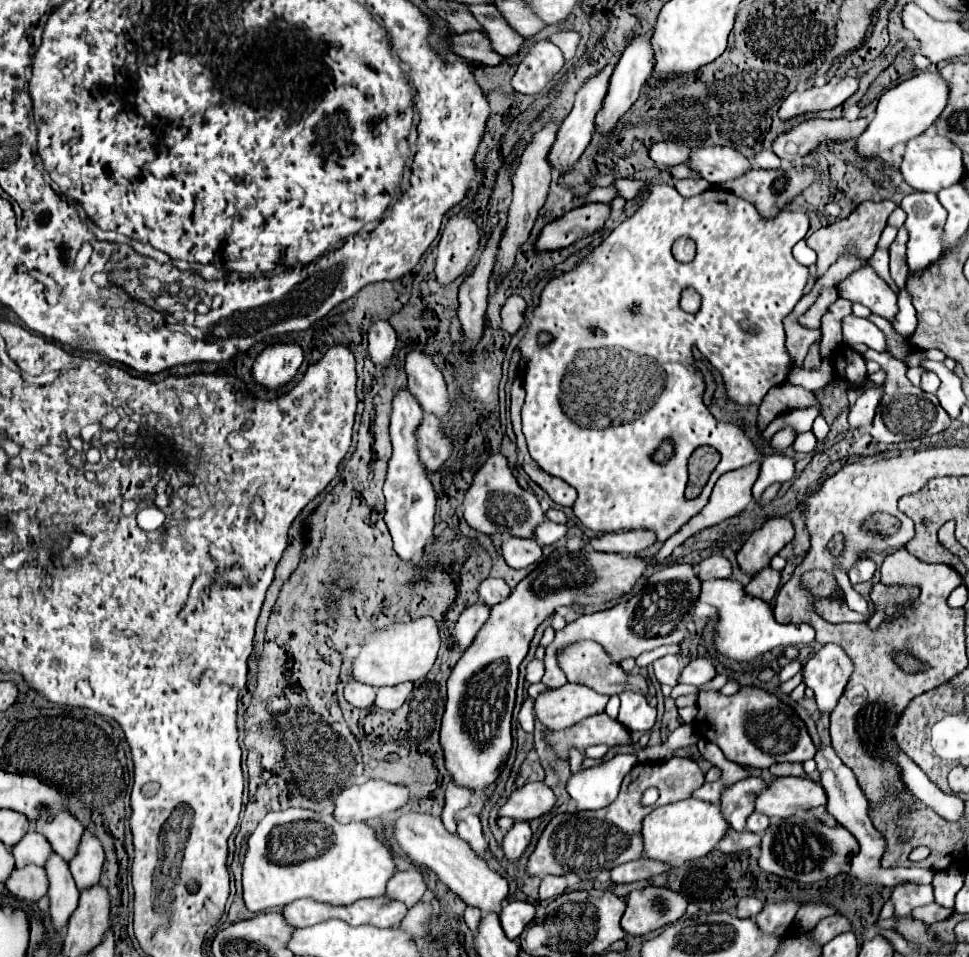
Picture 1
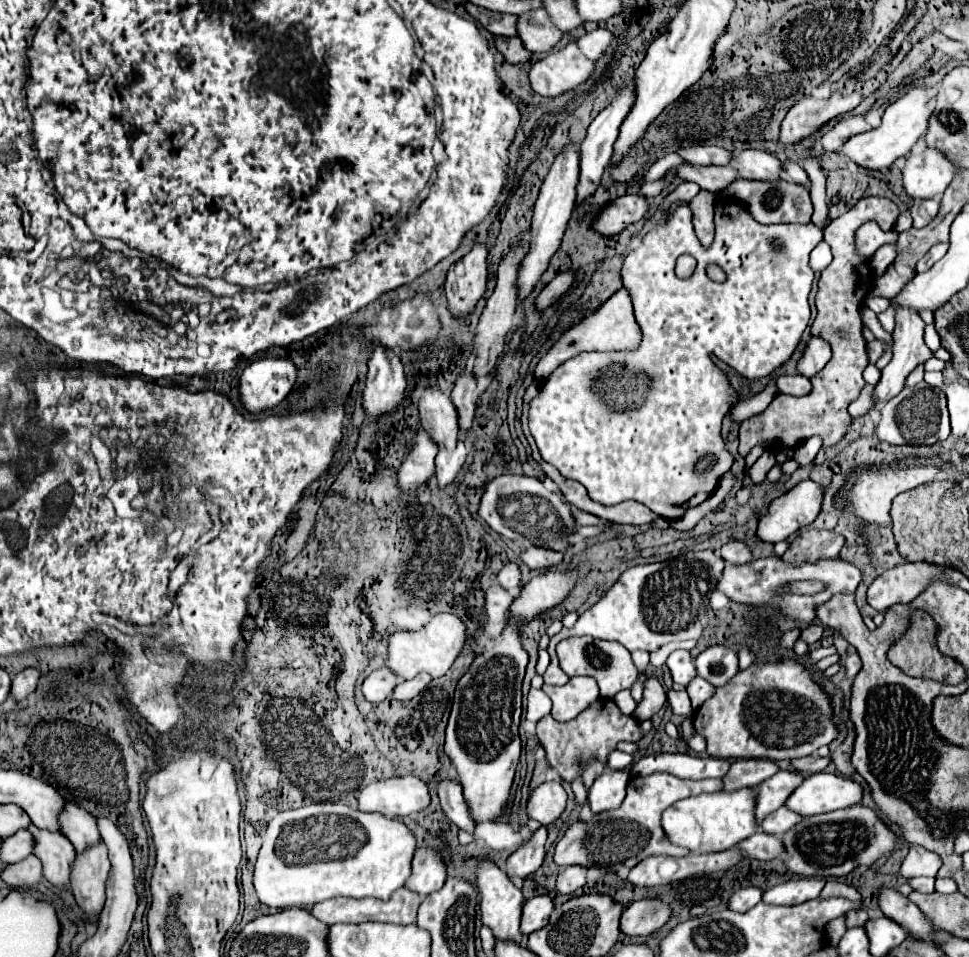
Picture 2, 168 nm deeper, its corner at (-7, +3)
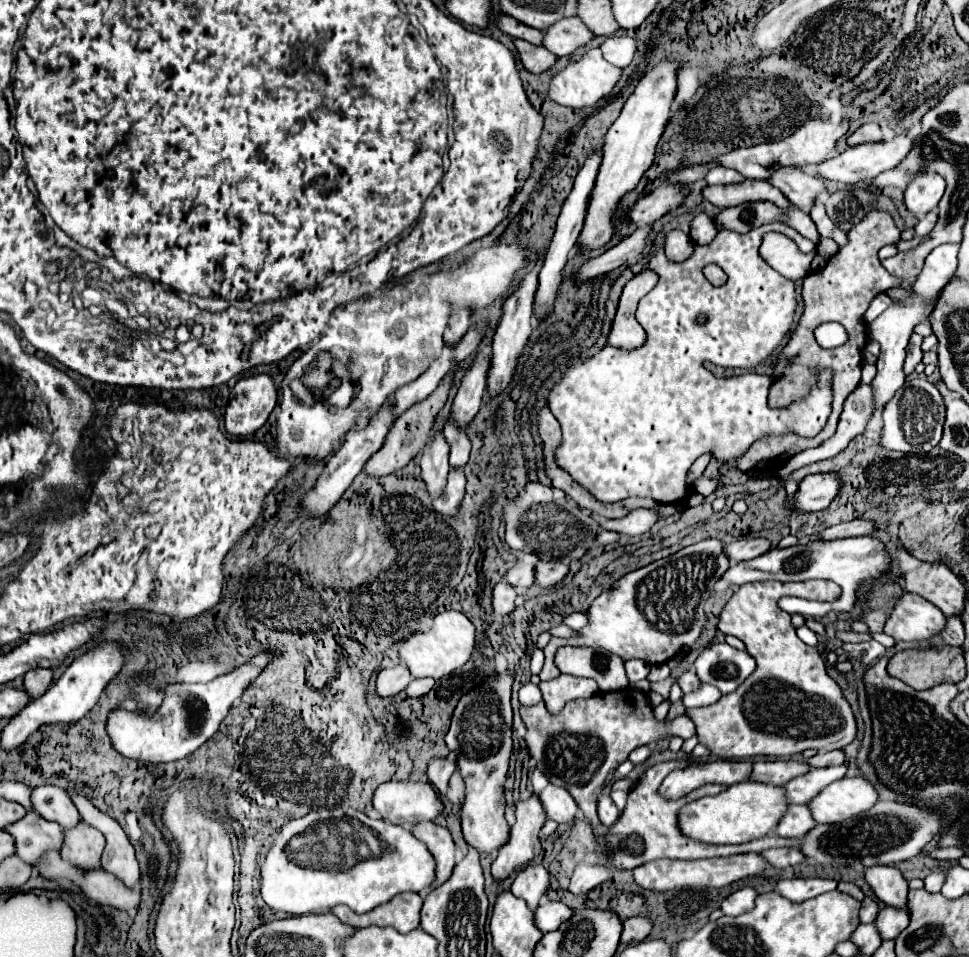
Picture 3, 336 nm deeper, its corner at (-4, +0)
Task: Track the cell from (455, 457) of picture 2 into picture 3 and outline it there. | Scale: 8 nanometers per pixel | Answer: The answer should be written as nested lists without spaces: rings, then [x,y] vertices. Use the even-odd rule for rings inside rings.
[[[450,468],[444,492],[436,500],[432,500],[434,510],[442,512],[442,514],[456,514],[456,510],[464,498],[464,484],[466,484],[464,470],[462,468]]]

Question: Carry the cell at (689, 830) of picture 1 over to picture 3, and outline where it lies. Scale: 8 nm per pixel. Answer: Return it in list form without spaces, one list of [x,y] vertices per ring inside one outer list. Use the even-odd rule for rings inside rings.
[[[740,782],[728,786],[724,792],[710,796],[710,798],[700,798],[690,804],[686,804],[678,812],[678,824],[680,830],[684,832],[686,838],[704,842],[704,844],[742,844],[750,842],[756,838],[766,836],[772,832],[786,812],[786,796],[784,788],[772,786],[772,784],[762,784],[762,782]]]

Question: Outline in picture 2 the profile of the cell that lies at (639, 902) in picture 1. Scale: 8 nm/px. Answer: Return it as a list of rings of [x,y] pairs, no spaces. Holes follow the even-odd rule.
[[[641,899],[625,907],[621,931],[625,935],[651,935],[671,917],[671,905],[661,899]]]

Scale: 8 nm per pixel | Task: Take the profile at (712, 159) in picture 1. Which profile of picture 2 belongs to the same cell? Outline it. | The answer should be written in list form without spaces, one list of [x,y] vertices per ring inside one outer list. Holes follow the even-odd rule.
[[[735,151],[735,161],[731,163],[743,179],[757,179],[757,181],[771,181],[777,183],[783,179],[783,163],[765,151]]]

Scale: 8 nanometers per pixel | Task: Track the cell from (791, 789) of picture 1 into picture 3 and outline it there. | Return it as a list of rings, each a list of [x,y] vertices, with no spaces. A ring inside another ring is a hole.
[[[862,776],[840,778],[828,784],[816,798],[808,802],[808,808],[816,822],[834,824],[850,816],[862,814],[872,808],[878,800],[878,794],[870,782]]]

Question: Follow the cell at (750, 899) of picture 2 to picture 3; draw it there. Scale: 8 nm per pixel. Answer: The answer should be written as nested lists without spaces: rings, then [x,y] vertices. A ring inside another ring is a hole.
[[[742,888],[734,894],[730,894],[724,902],[722,902],[722,912],[726,916],[740,916],[744,912],[750,912],[754,908],[754,900],[756,900],[756,890],[754,888]]]

